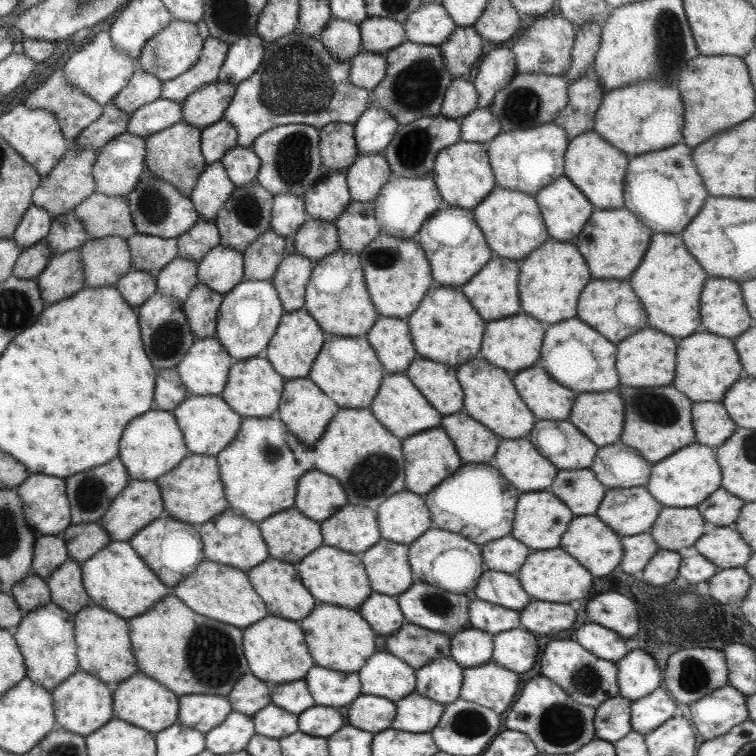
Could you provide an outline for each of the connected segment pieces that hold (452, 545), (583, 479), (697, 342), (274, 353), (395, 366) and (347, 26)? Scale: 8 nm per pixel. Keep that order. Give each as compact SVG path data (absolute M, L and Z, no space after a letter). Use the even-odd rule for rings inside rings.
M430 527L408 547L408 563L412 576L434 588L442 586L442 590L452 594L470 594L482 575L482 558L479 546L465 537Z
M590 469L558 470L553 483L548 488L549 492L561 500L570 510L573 517L595 515L600 501L603 499L607 488L600 484Z
M709 332L691 334L677 342L677 358L675 358L675 378L673 386L683 392L692 403L719 402L723 392L741 376L741 364L733 350L733 342L729 338L719 338Z
M304 308L288 313L283 312L275 334L269 339L262 355L271 363L271 368L284 379L307 377L322 347L324 335L323 330Z
M379 316L365 337L385 374L403 373L417 356L404 319Z
M335 17L328 20L318 40L331 58L341 63L349 64L362 51L358 25Z

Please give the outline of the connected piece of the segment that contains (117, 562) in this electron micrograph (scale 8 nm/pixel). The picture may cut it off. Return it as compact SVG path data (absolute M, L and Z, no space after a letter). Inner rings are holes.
M110 540L107 546L99 549L80 565L82 586L89 596L90 604L114 612L124 619L143 614L152 607L152 604L170 594L169 588L157 579L127 541Z

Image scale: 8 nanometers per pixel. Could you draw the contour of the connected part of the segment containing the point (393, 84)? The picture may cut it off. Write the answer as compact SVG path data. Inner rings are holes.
M403 42L383 54L385 76L370 91L370 103L389 112L399 126L409 124L421 117L439 116L444 92L452 78L443 65L437 46Z

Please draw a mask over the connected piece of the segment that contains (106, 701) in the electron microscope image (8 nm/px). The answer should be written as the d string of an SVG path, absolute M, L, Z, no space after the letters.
M75 671L51 690L50 695L56 727L77 736L85 738L113 718L111 687L85 671Z

